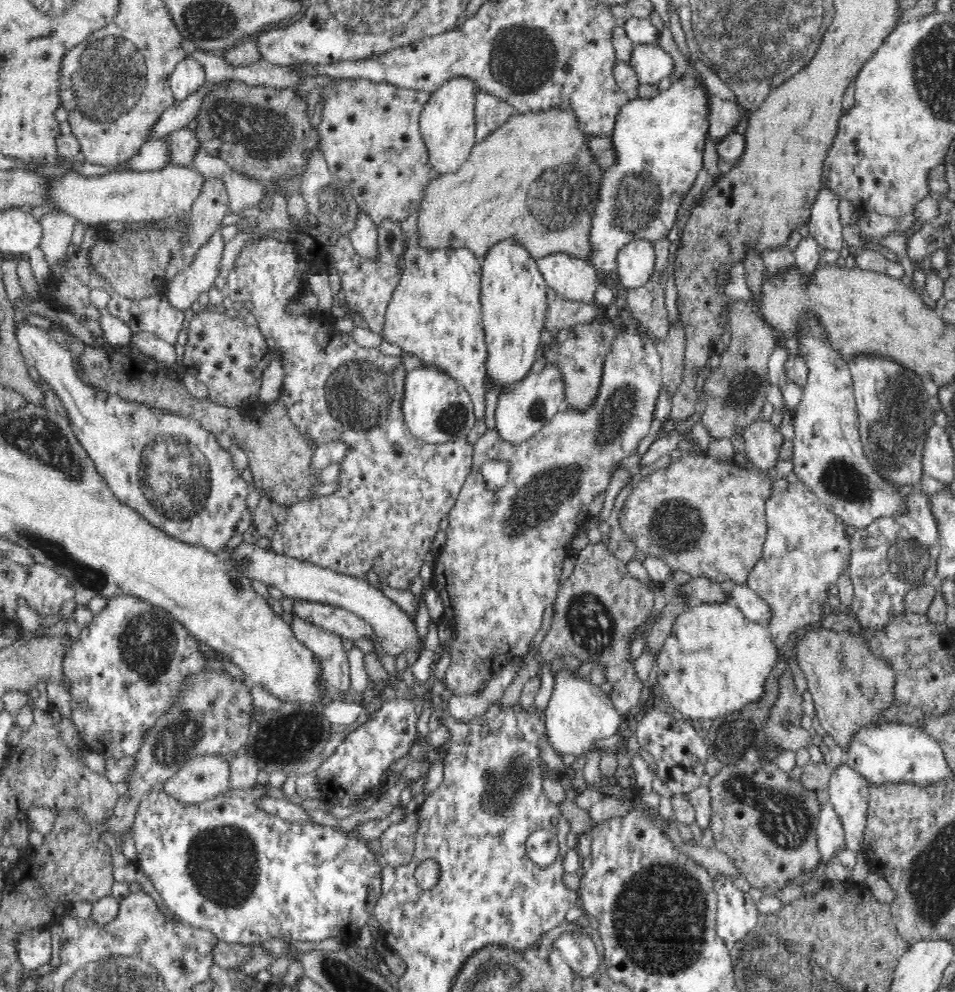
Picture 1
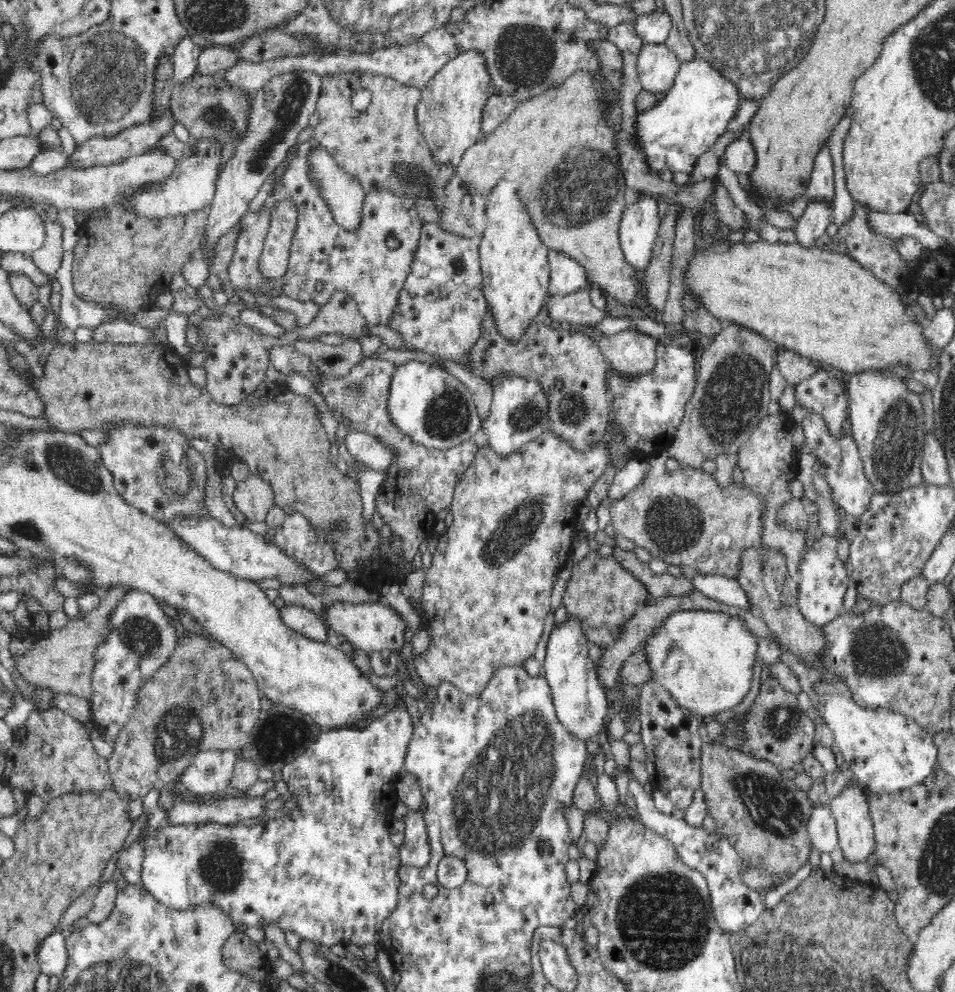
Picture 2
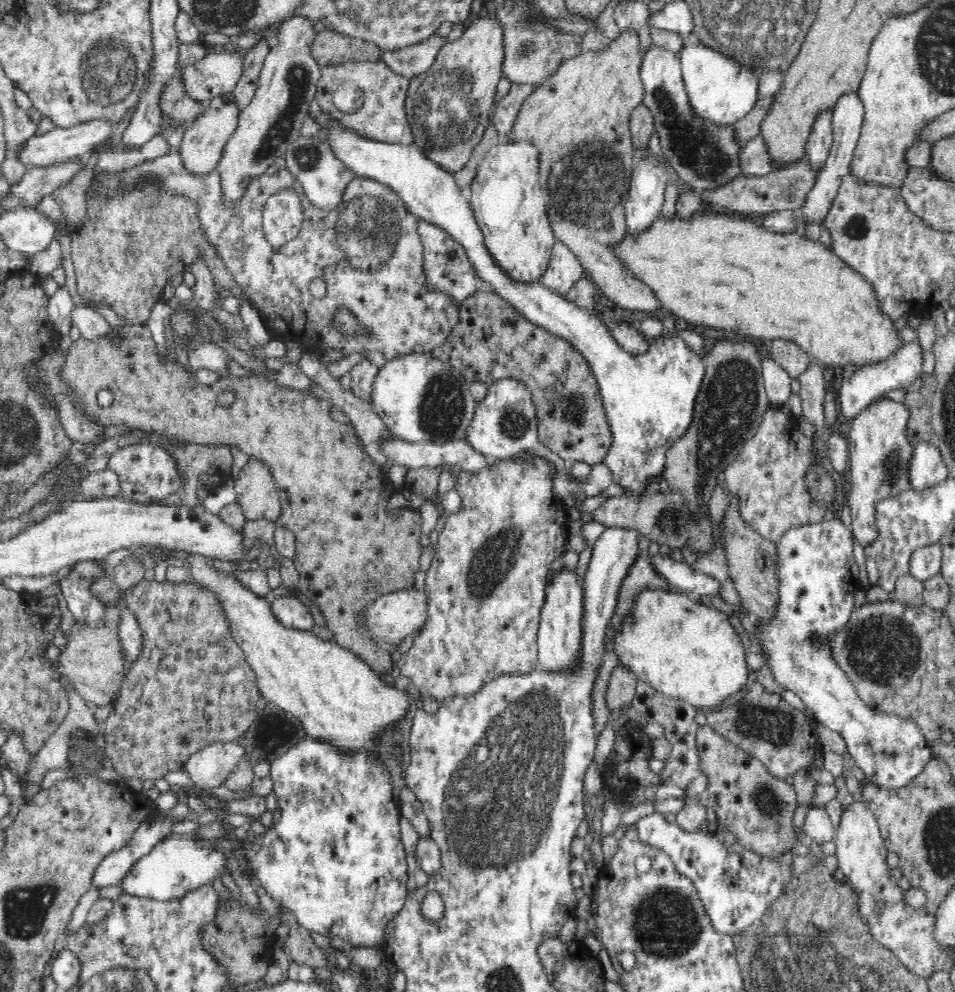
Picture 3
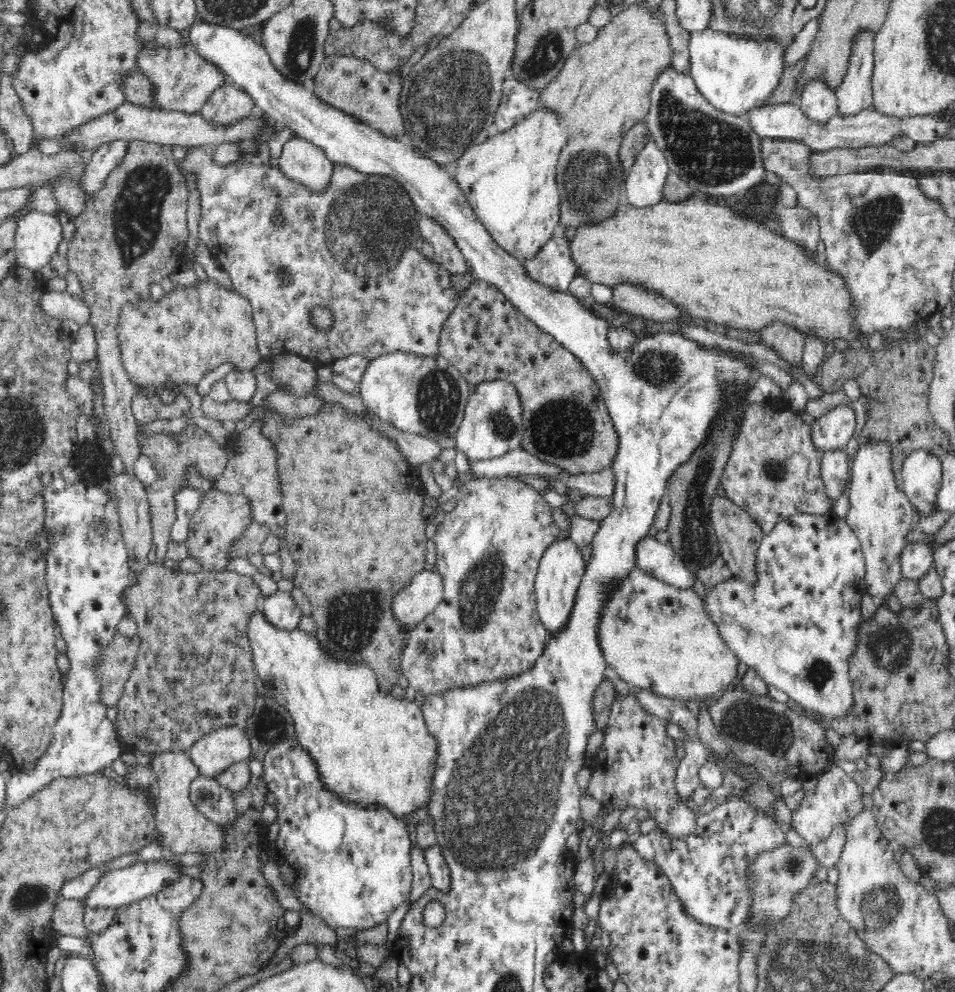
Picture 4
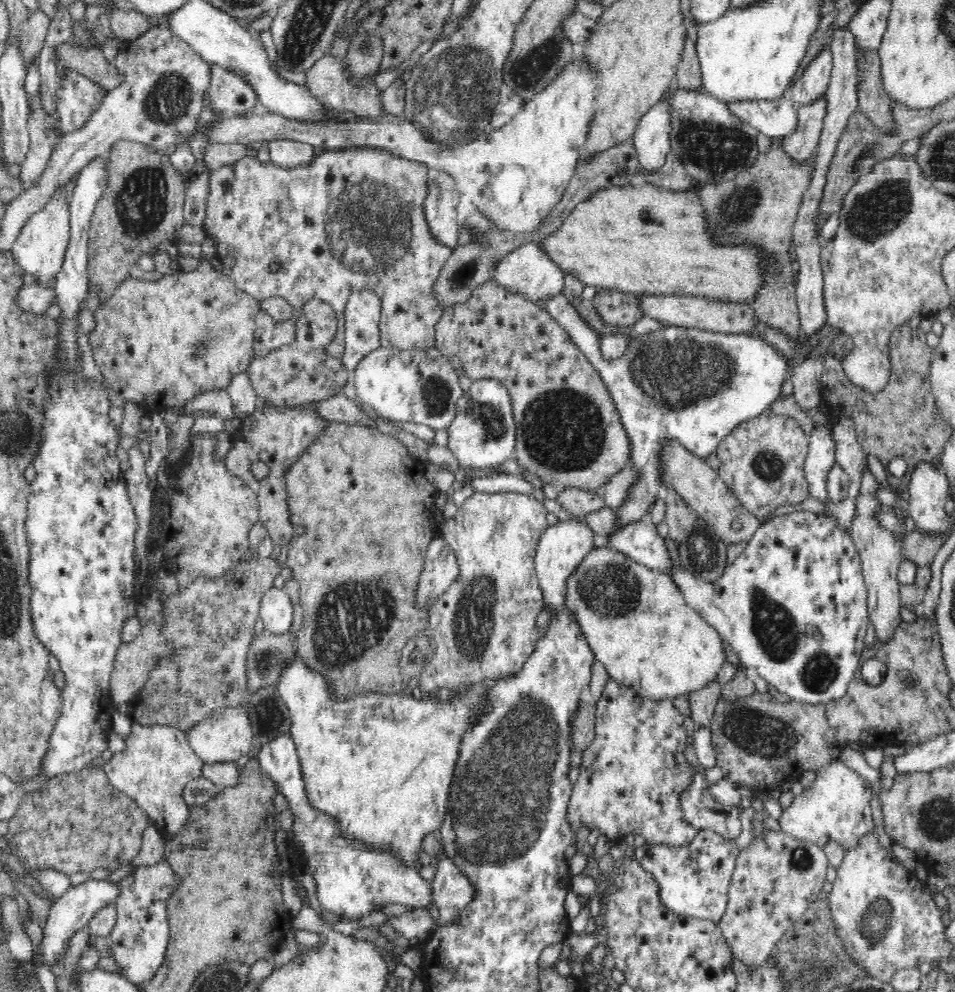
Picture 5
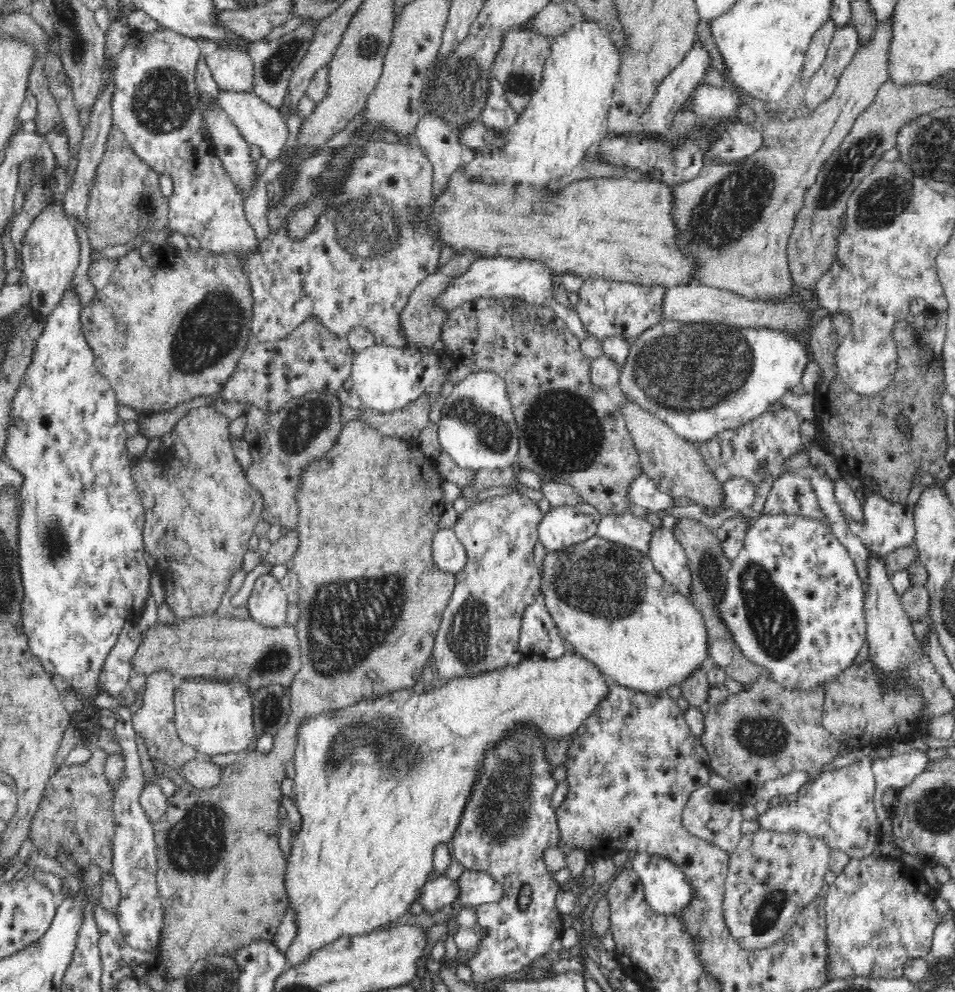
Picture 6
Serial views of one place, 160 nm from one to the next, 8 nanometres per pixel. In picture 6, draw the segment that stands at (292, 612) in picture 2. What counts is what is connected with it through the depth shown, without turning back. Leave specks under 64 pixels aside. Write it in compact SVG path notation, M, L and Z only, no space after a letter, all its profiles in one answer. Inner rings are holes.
M261 574L255 581L248 598L248 612L251 618L266 626L278 626L286 622L288 606L286 592L280 581L268 574Z

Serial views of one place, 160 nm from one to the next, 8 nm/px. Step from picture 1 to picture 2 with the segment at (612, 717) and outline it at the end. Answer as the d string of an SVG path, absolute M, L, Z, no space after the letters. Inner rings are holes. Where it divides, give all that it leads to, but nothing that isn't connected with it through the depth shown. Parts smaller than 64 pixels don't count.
M568 620L560 628L552 630L544 662L544 674L551 690L556 717L576 739L585 744L596 739L596 735L610 718L608 715L610 699L596 674L595 662L590 658L588 645L583 627L576 620Z

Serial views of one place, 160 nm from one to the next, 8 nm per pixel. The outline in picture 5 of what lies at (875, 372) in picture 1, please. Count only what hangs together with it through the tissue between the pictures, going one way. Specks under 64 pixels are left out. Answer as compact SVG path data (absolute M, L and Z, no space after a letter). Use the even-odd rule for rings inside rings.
M864 468L864 474L860 478L860 496L856 498L856 511L852 524L852 539L855 549L859 554L861 569L863 570L865 585L867 586L867 611L869 621L872 622L875 630L875 638L882 645L888 644L894 638L896 630L902 624L900 608L902 608L900 584L897 581L897 568L902 562L900 540L888 531L886 527L879 524L876 512L880 512L880 502L876 500L876 492L880 490L881 484L878 483L874 475Z

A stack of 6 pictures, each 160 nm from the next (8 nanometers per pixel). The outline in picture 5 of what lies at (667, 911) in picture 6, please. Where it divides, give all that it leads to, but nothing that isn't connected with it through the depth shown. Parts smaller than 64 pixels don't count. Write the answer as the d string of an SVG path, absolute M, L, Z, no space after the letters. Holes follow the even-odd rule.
M746 806L741 812L742 832L736 840L718 836L711 830L698 830L688 846L653 845L645 842L631 849L635 861L654 878L657 894L662 906L676 914L688 914L704 920L718 920L723 917L728 897L729 880L732 878L735 860L743 846L746 846L757 834L766 830L766 816Z

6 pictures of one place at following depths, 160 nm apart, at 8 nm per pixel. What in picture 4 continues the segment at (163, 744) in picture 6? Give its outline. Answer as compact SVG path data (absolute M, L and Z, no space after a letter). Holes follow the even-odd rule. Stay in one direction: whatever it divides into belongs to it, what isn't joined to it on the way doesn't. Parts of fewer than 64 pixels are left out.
M166 750L158 754L152 753L150 757L150 764L128 766L128 772L122 776L122 780L126 789L145 793L150 805L154 807L155 842L177 855L218 850L222 840L218 825L196 809L189 795L192 782L201 776L199 767L193 764L189 753Z

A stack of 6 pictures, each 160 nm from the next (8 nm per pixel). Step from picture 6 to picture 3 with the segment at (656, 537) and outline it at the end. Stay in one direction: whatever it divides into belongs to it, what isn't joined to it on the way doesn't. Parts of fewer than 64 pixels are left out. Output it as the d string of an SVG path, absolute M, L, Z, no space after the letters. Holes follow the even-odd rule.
M838 516L821 520L820 524L801 524L791 527L781 536L777 544L778 616L774 622L762 624L760 638L764 640L764 650L770 654L768 667L775 679L787 690L792 690L811 712L811 716L830 730L840 734L847 747L846 760L853 768L864 774L868 783L882 788L896 790L907 786L916 779L928 761L933 757L930 742L914 721L901 716L878 713L858 696L852 681L840 670L839 663L830 656L828 646L812 642L812 636L828 636L842 629L850 620L854 608L854 592L862 590L860 569L852 553L852 534Z

